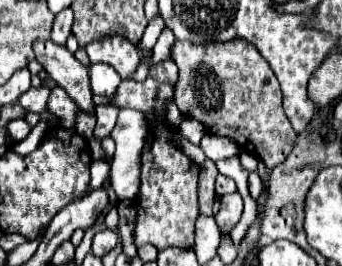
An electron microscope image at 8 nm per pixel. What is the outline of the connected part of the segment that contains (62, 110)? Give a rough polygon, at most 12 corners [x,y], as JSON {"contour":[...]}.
{"contour":[[61,87],[51,89],[47,107],[59,125],[75,129],[83,113]]}

